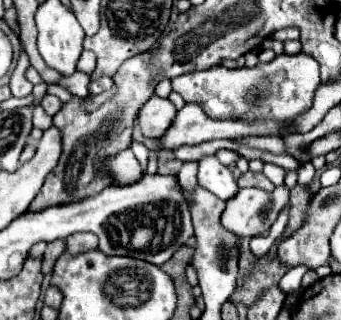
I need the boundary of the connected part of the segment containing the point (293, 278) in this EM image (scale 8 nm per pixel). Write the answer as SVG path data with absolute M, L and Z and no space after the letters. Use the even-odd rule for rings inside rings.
M292 267L282 279L280 279L280 283L278 283L278 287L282 289L282 291L292 291L292 289L302 289L302 277L304 277L304 273L308 271L308 267Z

